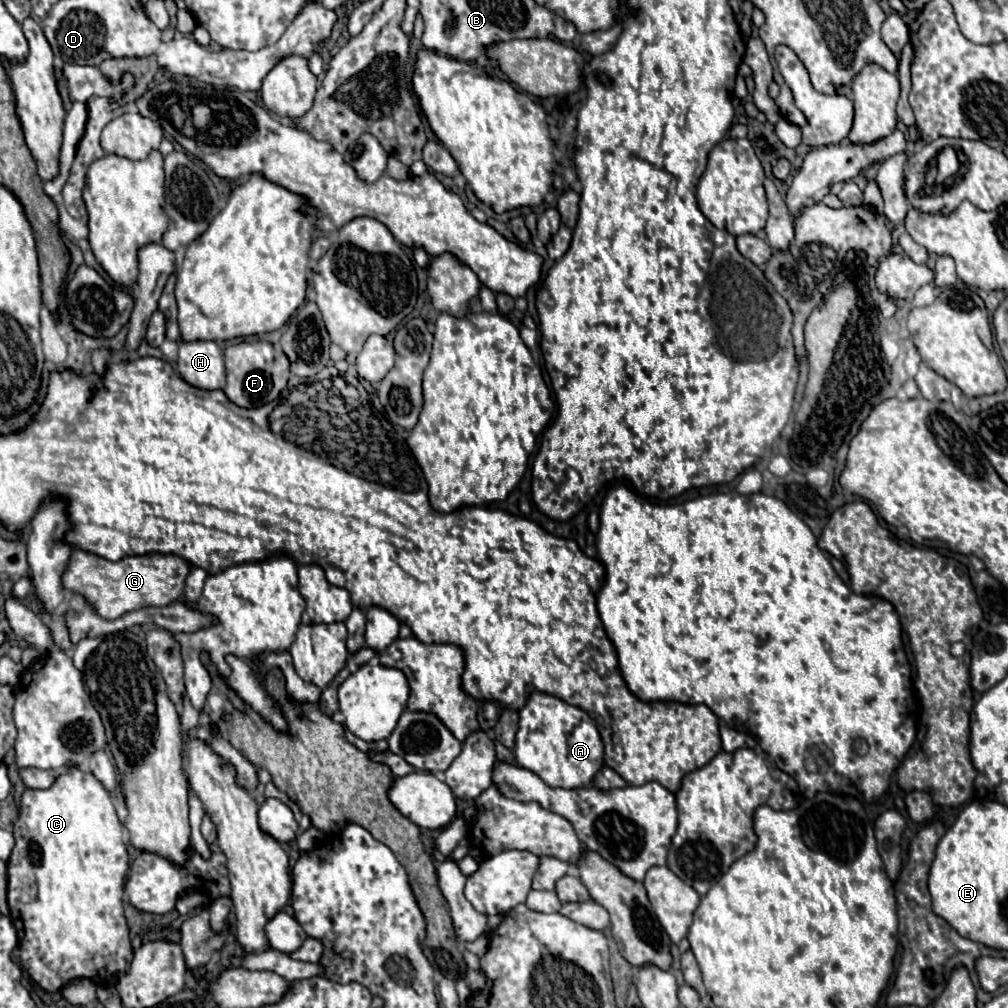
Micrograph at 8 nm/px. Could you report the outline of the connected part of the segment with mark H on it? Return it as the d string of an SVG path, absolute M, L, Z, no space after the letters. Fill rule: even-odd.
M213 340L179 342L179 374L193 386L203 390L225 388L223 350Z

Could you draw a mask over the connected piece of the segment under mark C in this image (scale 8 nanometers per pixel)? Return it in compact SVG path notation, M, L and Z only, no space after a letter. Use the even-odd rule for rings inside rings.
M69 764L67 770L61 776L57 776L57 780L53 782L51 788L47 788L47 790L27 788L21 794L21 810L19 810L17 822L13 824L13 836L15 836L15 848L13 848L9 864L7 864L9 910L11 910L13 926L19 936L19 950L21 950L19 958L21 958L23 968L29 972L29 976L43 990L57 992L73 978L91 978L95 982L107 982L115 974L125 972L133 958L133 950L131 950L131 942L129 942L129 928L127 928L127 922L123 916L123 884L125 884L125 874L129 868L129 856L127 856L127 848L123 844L123 826L115 814L113 802L105 790L105 786L91 772L83 772L81 768L77 768L77 764Z

